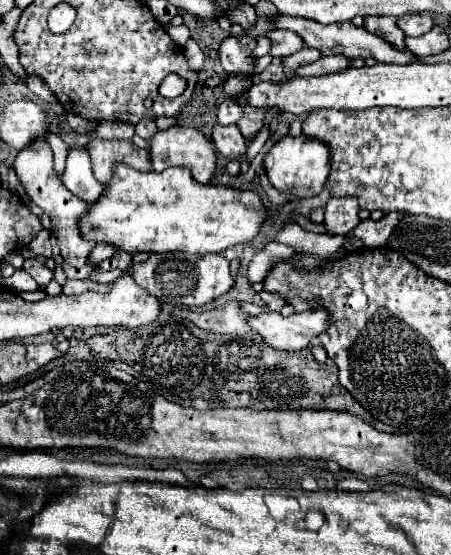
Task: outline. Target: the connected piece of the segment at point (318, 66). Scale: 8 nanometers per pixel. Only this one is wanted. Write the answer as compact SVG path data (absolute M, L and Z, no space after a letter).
M322 56L320 60L300 66L294 76L322 76L322 74L332 74L346 70L350 66L350 58L346 56Z

